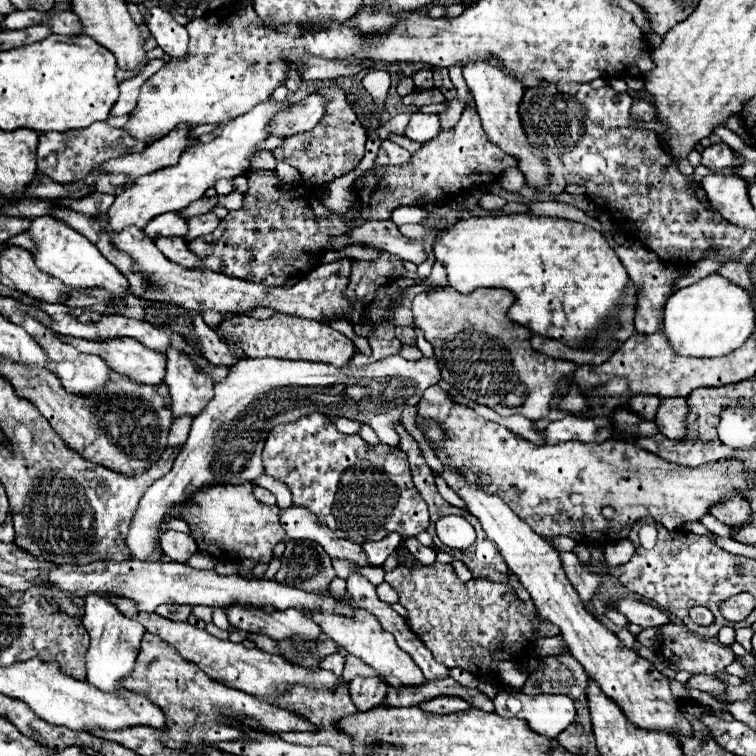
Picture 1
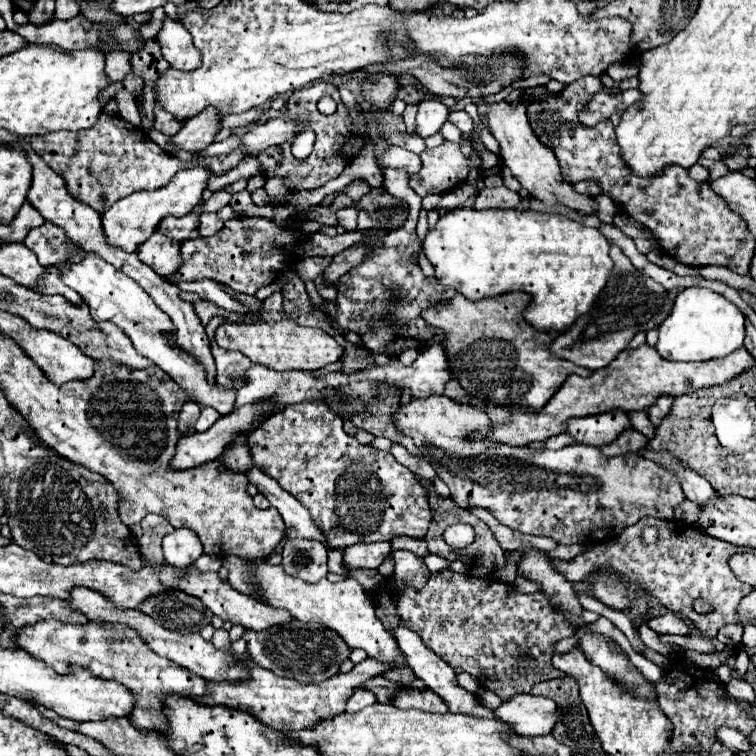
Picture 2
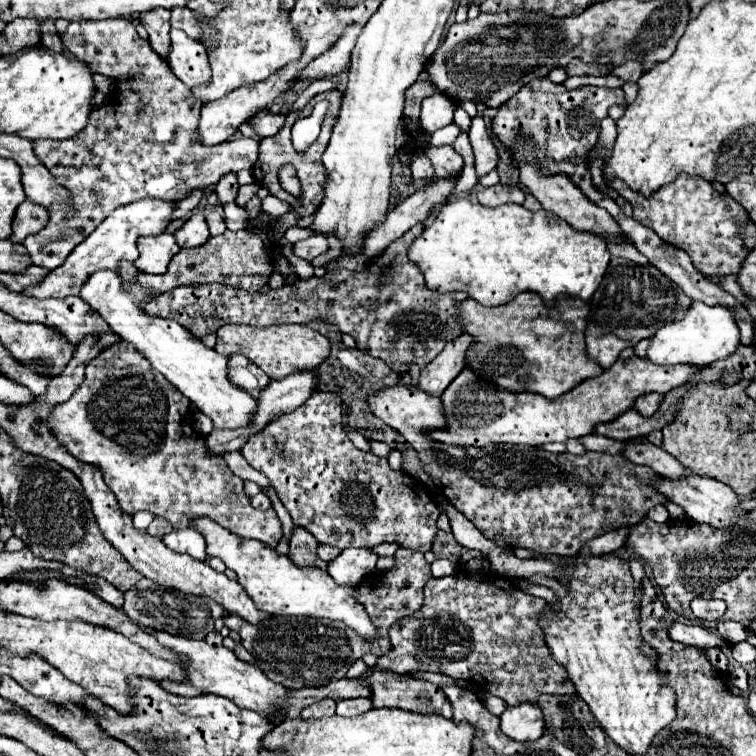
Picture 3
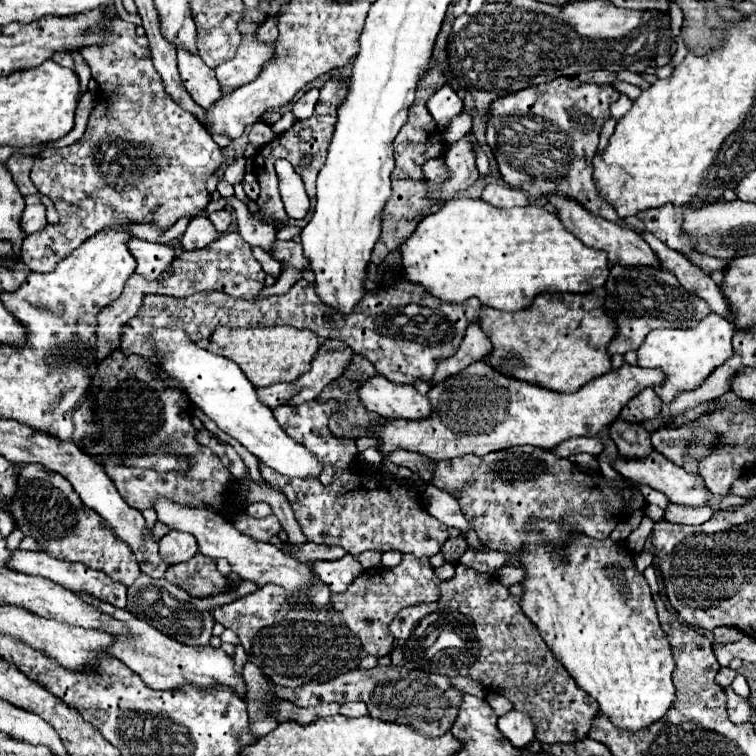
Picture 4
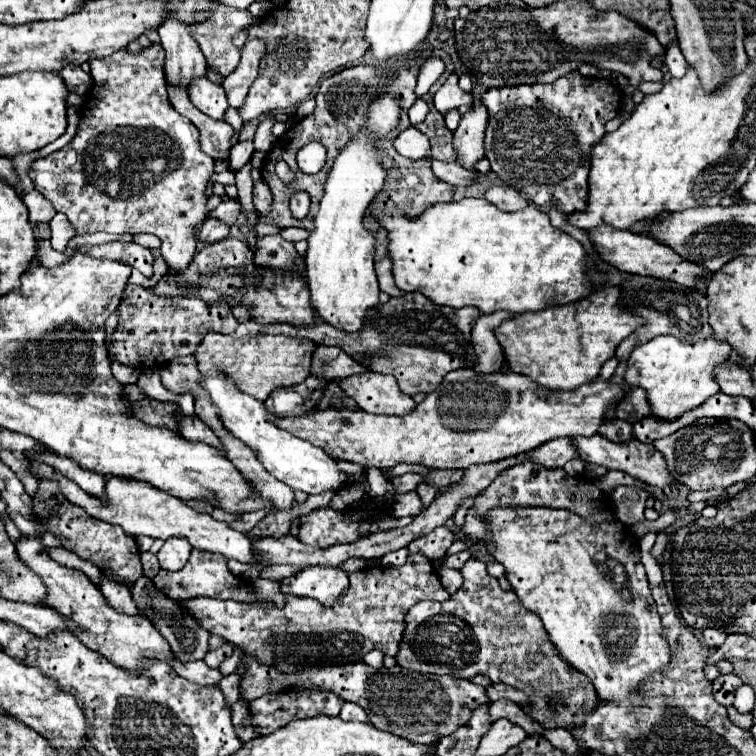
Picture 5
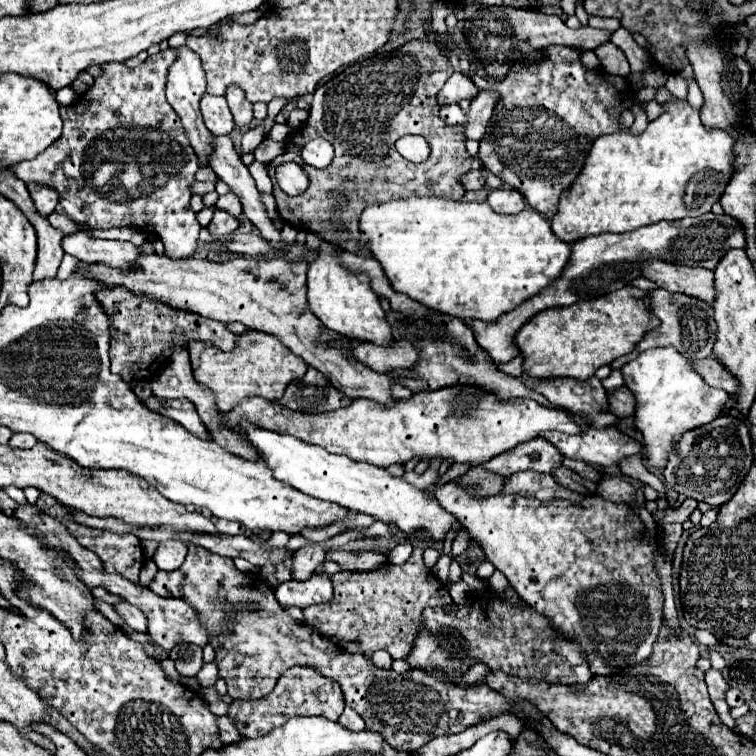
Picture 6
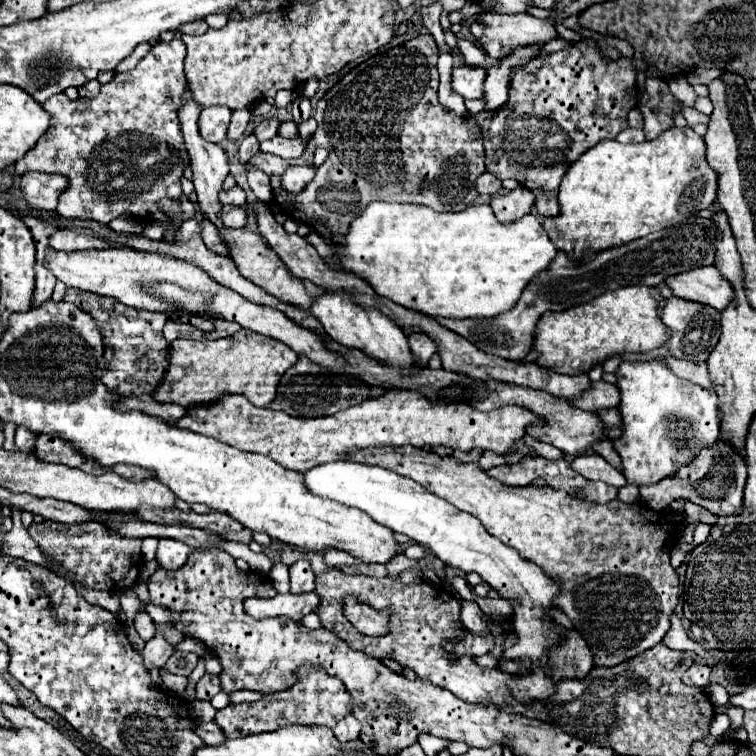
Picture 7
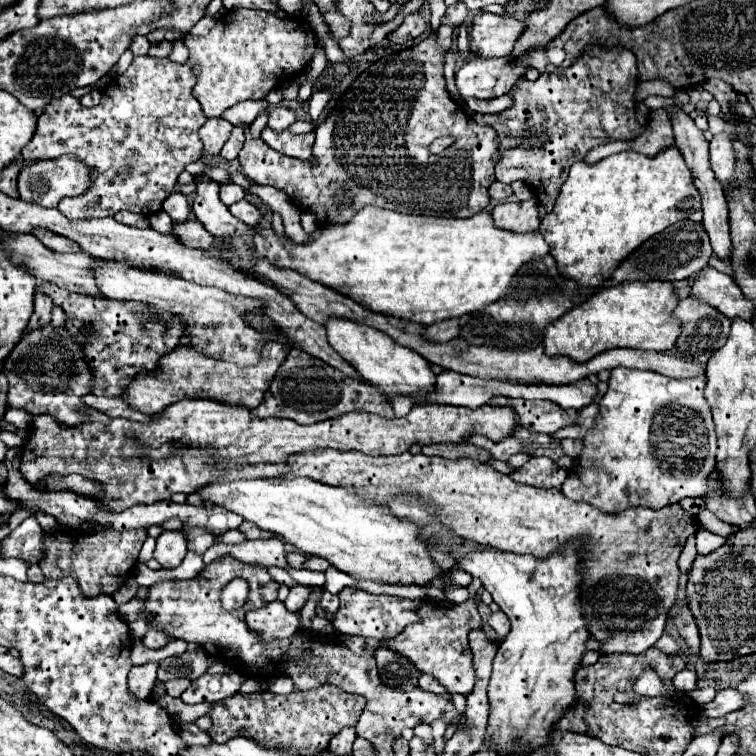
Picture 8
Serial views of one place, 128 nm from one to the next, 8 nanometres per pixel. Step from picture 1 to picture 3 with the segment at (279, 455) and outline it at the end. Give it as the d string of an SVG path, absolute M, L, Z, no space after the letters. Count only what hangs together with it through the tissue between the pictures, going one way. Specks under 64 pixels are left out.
M314 392L314 394L312 394L302 406L298 406L294 412L288 412L288 414L278 416L278 418L272 420L264 430L260 430L258 434L250 436L250 440L242 446L242 456L248 460L248 464L250 464L252 468L256 468L258 472L262 472L262 474L268 478L270 486L276 490L278 498L282 500L282 504L284 504L286 510L290 512L292 520L294 520L294 526L300 526L300 528L308 530L320 544L336 546L336 548L340 548L340 550L350 548L350 546L354 546L354 548L374 548L374 546L378 546L378 544L382 544L382 542L396 542L396 544L402 546L402 548L412 548L412 550L418 550L418 552L428 552L428 550L432 548L432 542L434 542L436 532L438 532L436 520L438 520L440 512L438 512L434 500L430 498L426 486L424 486L422 482L414 480L410 474L406 474L406 472L402 472L402 470L392 470L392 468L388 466L388 460L386 460L386 458L378 458L378 456L374 456L374 454L366 454L366 452L358 450L358 448L350 442L350 438L348 438L348 436L344 434L344 430L342 430L342 398L340 398L338 394L332 394L332 392Z

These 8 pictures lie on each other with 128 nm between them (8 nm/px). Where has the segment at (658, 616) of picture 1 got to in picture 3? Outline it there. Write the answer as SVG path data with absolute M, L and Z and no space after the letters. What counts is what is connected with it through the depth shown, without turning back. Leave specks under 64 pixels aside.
M674 622L674 626L670 628L670 636L672 640L678 640L682 644L688 646L696 646L696 648L722 648L722 646L730 646L730 642L722 640L718 634L702 628L702 626L686 626L682 622Z

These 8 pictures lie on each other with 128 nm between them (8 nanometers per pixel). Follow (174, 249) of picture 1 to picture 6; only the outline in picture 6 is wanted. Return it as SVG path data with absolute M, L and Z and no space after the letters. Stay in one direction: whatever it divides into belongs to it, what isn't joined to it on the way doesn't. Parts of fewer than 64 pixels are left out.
M78 230L74 234L64 236L62 248L66 254L76 256L84 264L108 264L112 268L128 268L140 256L132 242L114 242L100 240L92 236L88 230Z

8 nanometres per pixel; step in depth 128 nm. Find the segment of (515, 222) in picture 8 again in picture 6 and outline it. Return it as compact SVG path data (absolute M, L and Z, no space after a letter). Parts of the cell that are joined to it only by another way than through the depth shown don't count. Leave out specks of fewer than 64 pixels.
M498 188L488 194L488 204L498 214L518 214L526 208L524 196L518 190L510 188Z

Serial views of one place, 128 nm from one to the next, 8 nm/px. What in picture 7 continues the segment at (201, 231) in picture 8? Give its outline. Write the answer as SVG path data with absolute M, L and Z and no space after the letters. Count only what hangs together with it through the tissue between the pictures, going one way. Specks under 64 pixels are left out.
M202 220L202 240L204 240L204 244L212 250L212 252L216 252L216 254L228 254L228 248L224 246L224 242L220 240L220 236L218 236L218 232L216 232L216 228L214 228L214 224L210 224L210 220Z

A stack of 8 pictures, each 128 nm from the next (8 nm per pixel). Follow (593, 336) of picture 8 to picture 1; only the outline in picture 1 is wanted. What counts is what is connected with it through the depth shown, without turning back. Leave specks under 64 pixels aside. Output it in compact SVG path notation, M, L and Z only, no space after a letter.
M452 286L432 288L430 292L422 292L414 298L412 312L416 326L424 332L426 340L434 346L434 356L442 370L442 380L458 388L472 402L484 404L496 410L500 416L524 414L528 420L540 420L548 416L550 400L556 392L556 384L562 376L570 376L578 366L568 360L556 360L546 354L534 352L530 346L532 332L516 322L512 322L506 314L514 304L516 296L510 290L496 288L478 288L472 294L460 294Z

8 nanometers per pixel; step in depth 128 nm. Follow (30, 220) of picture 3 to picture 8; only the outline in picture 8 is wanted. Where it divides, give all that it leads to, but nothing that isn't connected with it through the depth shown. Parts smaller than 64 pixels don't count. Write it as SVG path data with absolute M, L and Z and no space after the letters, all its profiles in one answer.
M66 154L66 156L60 156L56 160L38 160L32 166L22 168L18 174L20 200L34 202L34 204L40 204L44 208L56 208L62 198L80 196L80 192L84 194L90 188L88 174L90 174L90 168L84 162L80 162L80 158L76 158L74 154Z

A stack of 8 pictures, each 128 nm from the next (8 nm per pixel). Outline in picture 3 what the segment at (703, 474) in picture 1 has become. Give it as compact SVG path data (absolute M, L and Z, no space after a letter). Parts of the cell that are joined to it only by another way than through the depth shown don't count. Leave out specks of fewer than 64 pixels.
M398 382L396 386L372 392L368 396L368 406L380 420L384 420L390 428L402 434L408 444L412 444L412 448L418 452L424 472L434 480L434 484L444 492L444 496L450 498L450 502L478 530L482 530L486 538L494 540L496 534L500 534L508 548L526 548L542 556L576 556L588 540L598 538L610 530L634 526L648 514L650 508L668 502L668 498L654 488L654 482L658 482L660 476L646 466L632 464L620 454L612 456L586 452L584 456L574 456L552 454L544 448L534 446L490 444L484 448L452 448L448 444L434 442L428 436L428 430L436 430L446 424L442 404L440 398L426 394L416 386L404 386L402 382Z

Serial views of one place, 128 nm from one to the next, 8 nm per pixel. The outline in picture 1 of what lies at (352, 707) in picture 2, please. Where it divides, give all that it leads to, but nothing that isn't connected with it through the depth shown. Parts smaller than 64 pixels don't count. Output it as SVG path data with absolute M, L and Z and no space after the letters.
M354 678L350 682L350 698L354 706L364 712L374 706L380 706L386 696L386 682L376 678Z

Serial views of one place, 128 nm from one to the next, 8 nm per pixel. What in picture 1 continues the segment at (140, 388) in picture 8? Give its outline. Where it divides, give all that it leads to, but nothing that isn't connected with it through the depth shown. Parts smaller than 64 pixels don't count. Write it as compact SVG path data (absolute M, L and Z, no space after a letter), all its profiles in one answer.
M274 314L268 320L256 320L252 316L232 316L230 320L222 322L220 336L242 348L248 358L286 358L286 360L306 360L306 362L346 366L352 354L356 352L352 340L336 332L330 324L284 314Z

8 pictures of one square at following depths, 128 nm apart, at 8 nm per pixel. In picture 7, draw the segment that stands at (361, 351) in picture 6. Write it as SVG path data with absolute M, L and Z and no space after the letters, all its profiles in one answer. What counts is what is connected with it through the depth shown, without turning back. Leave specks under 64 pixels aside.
M412 334L412 336L408 336L408 342L410 342L410 350L412 350L416 362L418 362L422 368L428 364L430 356L432 356L434 352L438 352L436 342L434 342L432 338L428 338L426 334Z

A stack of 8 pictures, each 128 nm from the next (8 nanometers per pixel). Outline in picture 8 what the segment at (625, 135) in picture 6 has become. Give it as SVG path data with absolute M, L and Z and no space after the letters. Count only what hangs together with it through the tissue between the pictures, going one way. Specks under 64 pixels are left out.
M676 146L656 158L620 152L594 166L574 164L554 210L540 220L538 230L550 246L560 276L574 280L582 288L580 292L590 296L642 242L666 226L686 220L696 210L700 210L700 192L694 188L692 174Z

